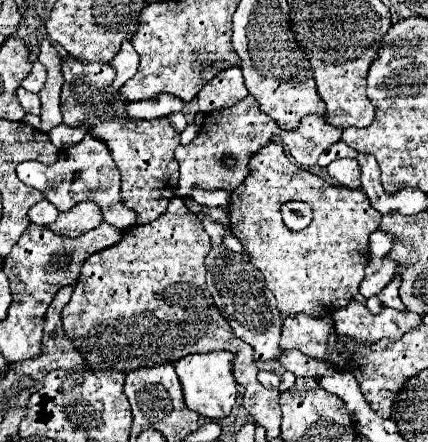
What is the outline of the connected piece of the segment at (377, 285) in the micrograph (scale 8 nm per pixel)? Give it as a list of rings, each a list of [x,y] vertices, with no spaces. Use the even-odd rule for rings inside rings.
[[[371,257],[367,269],[365,269],[365,279],[361,281],[361,287],[359,287],[359,293],[367,299],[367,297],[373,297],[377,295],[397,273],[399,265],[389,259],[389,257]]]

